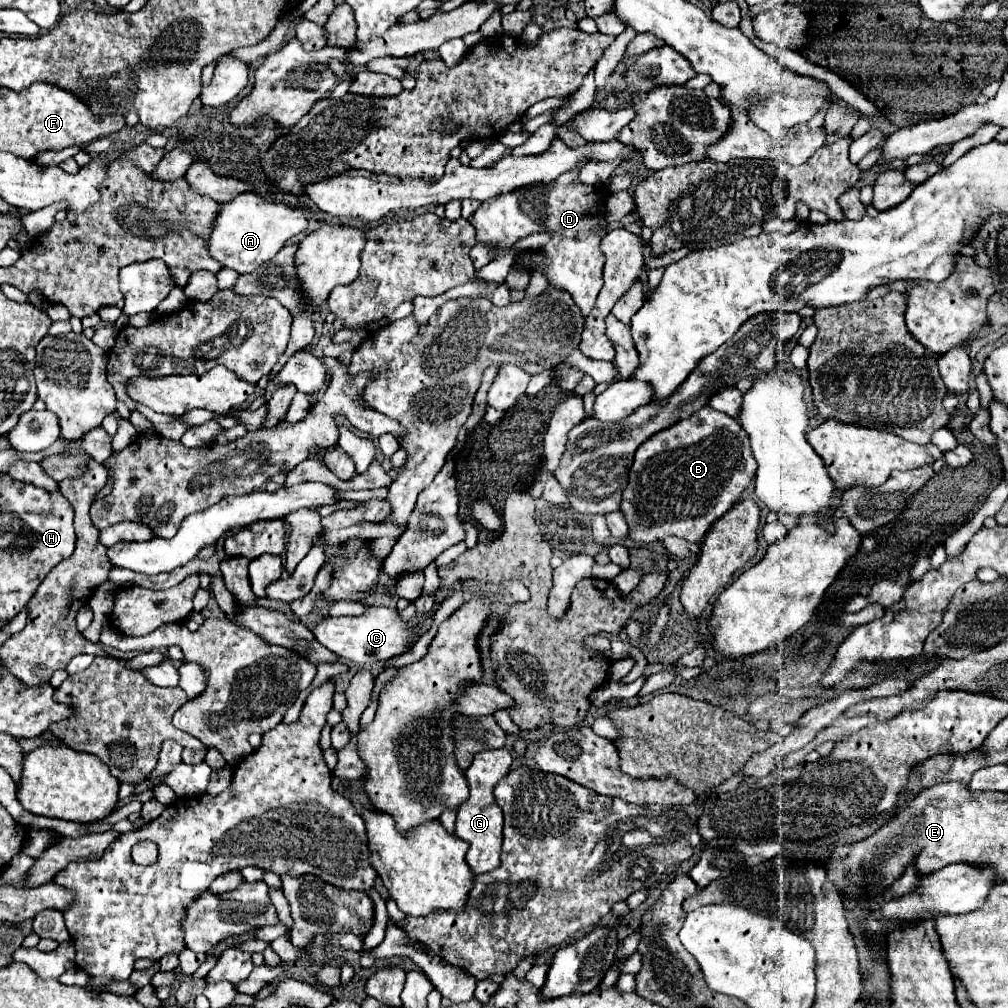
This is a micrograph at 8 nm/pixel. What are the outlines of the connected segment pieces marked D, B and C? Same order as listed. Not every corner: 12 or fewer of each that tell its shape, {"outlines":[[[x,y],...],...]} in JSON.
{"outlines":[[[579,167],[549,187],[483,201],[476,241],[533,251],[553,289],[587,317],[603,287],[605,187]],[[703,407],[637,449],[619,511],[643,545],[699,543],[757,465]],[[393,607],[321,619],[313,635],[353,663],[407,653],[421,623]]]}

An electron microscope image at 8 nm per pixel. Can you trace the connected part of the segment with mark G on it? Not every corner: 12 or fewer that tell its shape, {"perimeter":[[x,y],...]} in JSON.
{"perimeter":[[507,749],[481,751],[465,771],[471,795],[455,833],[475,875],[501,865],[503,811],[493,787]]}

